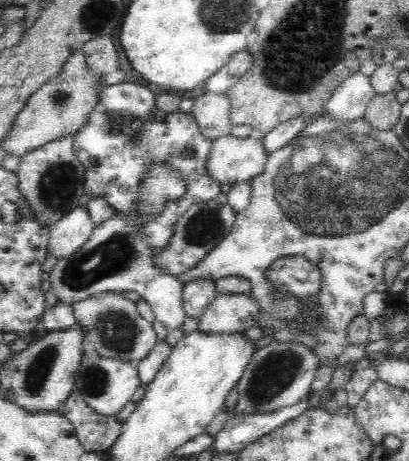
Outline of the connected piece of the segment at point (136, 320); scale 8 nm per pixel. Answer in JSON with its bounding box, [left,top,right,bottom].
[72,291,156,364]

